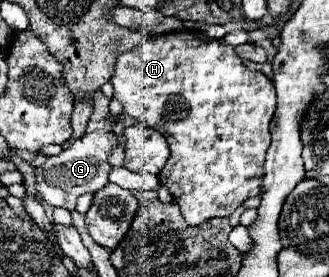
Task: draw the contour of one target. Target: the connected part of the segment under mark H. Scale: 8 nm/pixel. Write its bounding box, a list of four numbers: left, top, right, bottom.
[112,31,276,225]

